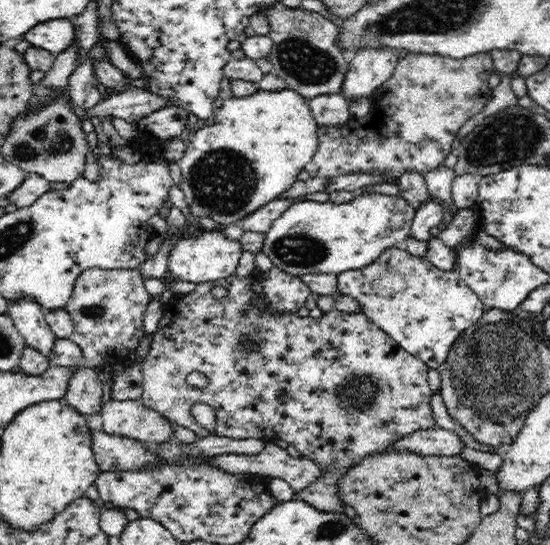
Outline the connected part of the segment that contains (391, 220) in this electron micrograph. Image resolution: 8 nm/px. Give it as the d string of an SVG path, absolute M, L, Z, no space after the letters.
M358 192L350 202L314 202L310 200L294 203L280 216L268 232L265 232L262 252L272 261L274 267L288 274L301 277L308 273L330 273L338 275L348 270L360 270L374 263L387 249L404 245L409 236L415 209L400 196L368 194Z

